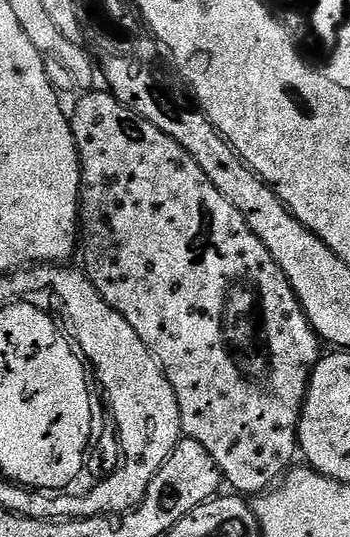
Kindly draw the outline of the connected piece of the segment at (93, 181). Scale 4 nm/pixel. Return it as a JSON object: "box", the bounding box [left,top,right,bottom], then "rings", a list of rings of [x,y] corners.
{"box":[70,91,322,495],"rings":[[[101,91],[85,92],[83,96],[81,96],[84,98],[82,98],[73,109],[70,109],[72,134],[76,140],[76,149],[80,153],[80,220],[78,222],[78,237],[82,242],[82,253],[84,249],[83,272],[87,273],[89,279],[92,280],[92,286],[100,292],[102,299],[106,299],[106,303],[110,303],[110,307],[114,307],[114,311],[118,311],[118,315],[122,315],[126,319],[126,323],[130,323],[130,327],[134,327],[134,331],[138,331],[138,339],[142,339],[142,343],[146,343],[150,355],[160,365],[160,370],[166,375],[170,387],[174,387],[174,395],[178,399],[180,428],[183,436],[202,443],[202,447],[206,447],[206,451],[210,451],[210,459],[214,459],[214,463],[220,468],[221,478],[223,478],[227,484],[229,481],[229,483],[236,488],[233,490],[235,490],[237,494],[249,495],[248,493],[252,493],[251,495],[259,495],[277,484],[277,482],[283,478],[284,474],[288,472],[293,462],[295,462],[292,460],[298,457],[300,413],[304,410],[304,400],[308,394],[308,381],[312,378],[312,369],[322,356],[322,350],[320,350],[320,348],[322,348],[322,342],[312,329],[312,324],[306,319],[299,299],[294,295],[294,291],[290,287],[286,275],[278,267],[278,263],[274,263],[270,251],[266,251],[266,247],[262,247],[258,235],[254,235],[254,231],[250,231],[246,219],[242,219],[242,215],[224,198],[222,191],[218,191],[218,187],[214,187],[214,183],[210,183],[210,179],[206,179],[206,171],[202,171],[202,167],[198,167],[198,163],[194,163],[194,159],[190,154],[185,151],[181,145],[174,143],[174,139],[170,139],[170,135],[158,131],[158,127],[154,127],[154,123],[142,119],[134,110],[127,109],[122,102],[112,96],[111,92],[100,92]]]}

